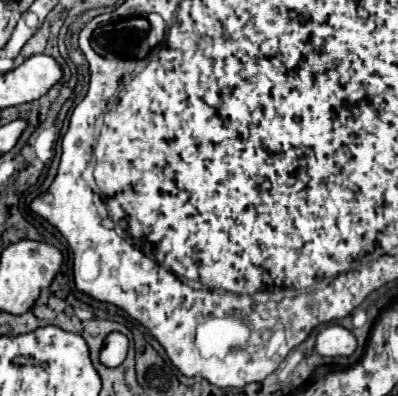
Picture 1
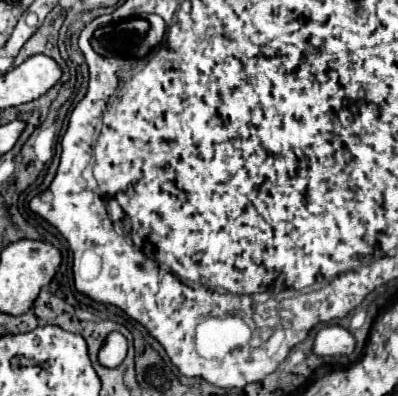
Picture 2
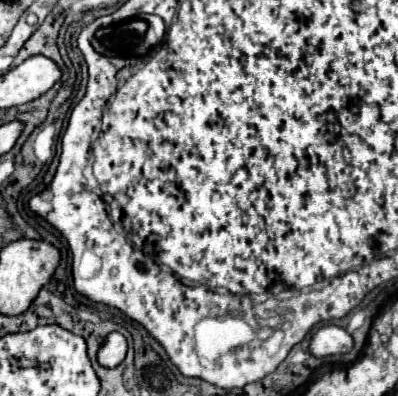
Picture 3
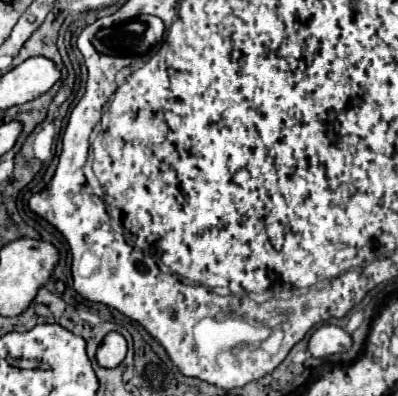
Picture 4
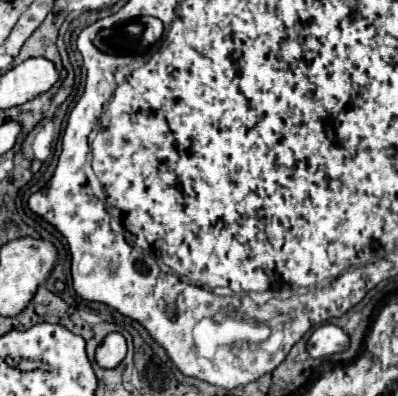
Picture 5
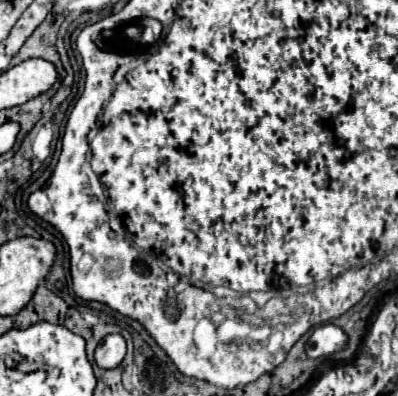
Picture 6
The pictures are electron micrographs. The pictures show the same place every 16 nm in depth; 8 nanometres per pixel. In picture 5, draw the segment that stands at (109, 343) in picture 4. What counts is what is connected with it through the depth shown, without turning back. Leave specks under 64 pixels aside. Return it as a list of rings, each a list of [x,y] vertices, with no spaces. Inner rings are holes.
[[[108,334],[96,350],[96,362],[100,368],[116,368],[126,356],[126,340],[122,334]]]

